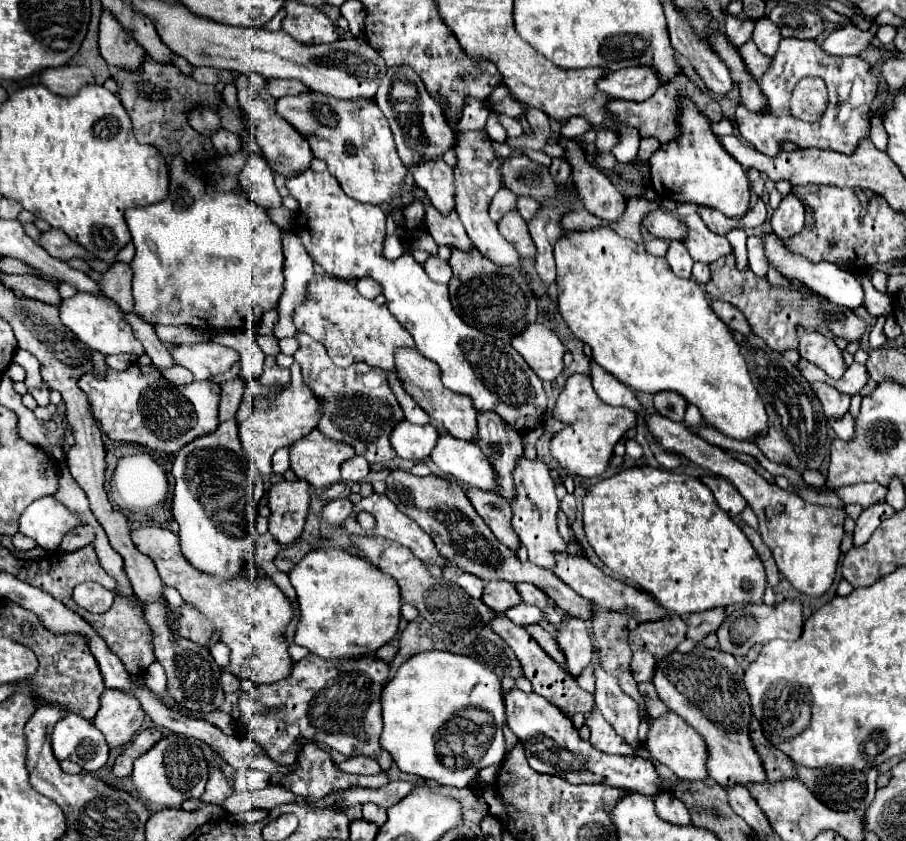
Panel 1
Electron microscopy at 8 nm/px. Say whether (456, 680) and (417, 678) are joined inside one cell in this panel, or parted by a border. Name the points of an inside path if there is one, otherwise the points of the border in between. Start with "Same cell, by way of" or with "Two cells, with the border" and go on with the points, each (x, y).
Same cell, by way of (436, 681)

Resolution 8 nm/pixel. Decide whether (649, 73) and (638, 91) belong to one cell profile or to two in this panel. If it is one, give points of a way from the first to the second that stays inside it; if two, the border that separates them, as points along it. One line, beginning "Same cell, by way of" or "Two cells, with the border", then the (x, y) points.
Same cell, by way of (646, 85)

